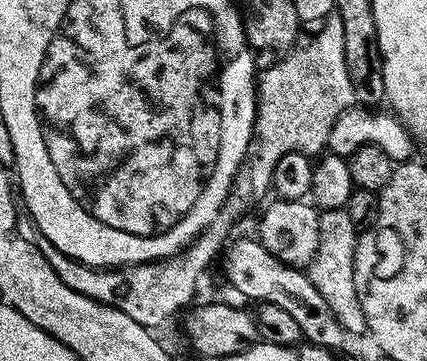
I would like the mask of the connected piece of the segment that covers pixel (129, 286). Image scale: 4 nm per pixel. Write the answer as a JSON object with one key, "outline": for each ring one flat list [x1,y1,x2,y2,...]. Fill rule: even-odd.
{"outline":[[328,19,316,32,319,33,308,44,300,43,290,56,285,57,277,66,266,69,258,77,259,113,255,115,255,136,239,168,235,185,231,188,231,197,225,202,219,216,178,257,177,263,156,262,118,270,90,268,61,254,53,242,40,239,37,244,40,251,50,266,53,266,61,282,69,286,69,290,75,290,77,294,107,307,115,307,150,330,165,327,182,308,190,309,196,303,194,300,195,291,199,288,198,280,214,264,216,267,232,239,231,231,242,218,243,211,253,207,258,200,265,199,267,192,269,196,272,191,277,162,281,162,285,154,294,152,318,157,327,148,337,118,341,118,341,114,348,108,356,107,357,89,347,61,345,26,342,20]]}

